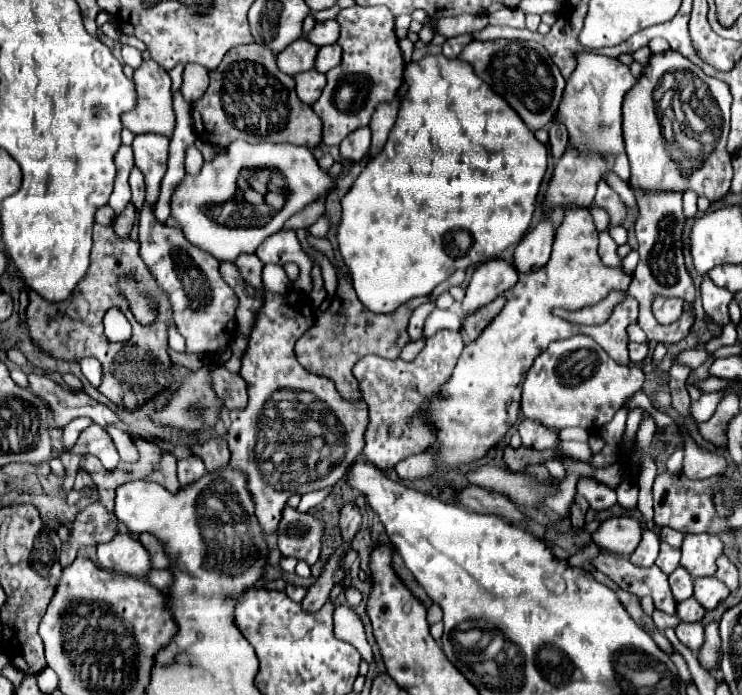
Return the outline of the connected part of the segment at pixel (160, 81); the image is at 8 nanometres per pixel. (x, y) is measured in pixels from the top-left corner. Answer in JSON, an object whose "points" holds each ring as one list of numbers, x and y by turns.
{"points":[[149,59,149,61,143,61,139,69,135,69,133,81,135,81,135,91,137,91,137,105,129,113,121,115,123,127,127,127,133,135,159,133,159,135,171,137,175,129,175,111,171,103,171,79,167,71,161,65,157,65,153,59]]}

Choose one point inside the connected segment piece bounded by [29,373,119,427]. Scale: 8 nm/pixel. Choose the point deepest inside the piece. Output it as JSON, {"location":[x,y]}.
{"location":[65,406]}

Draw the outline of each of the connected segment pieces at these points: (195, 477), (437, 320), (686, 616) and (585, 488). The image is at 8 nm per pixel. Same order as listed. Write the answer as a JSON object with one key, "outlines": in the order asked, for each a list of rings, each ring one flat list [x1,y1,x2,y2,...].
{"outlines":[[[197,455,179,459,177,467,179,467,179,483,181,483,183,489,189,487,189,485,193,485,193,481,199,481,207,473,201,457,197,457]],[[435,309,425,325,423,325,423,339,429,339,431,335,435,335,439,329,455,329,459,331,461,329,461,315,457,311,441,311,441,309]],[[689,597,677,605,677,615,681,621,701,621,705,615,705,609,695,597]],[[583,479,577,483,577,495,587,499,589,507,595,511,609,509,611,505,617,503,617,495,613,493,611,487,595,481,595,479]]]}

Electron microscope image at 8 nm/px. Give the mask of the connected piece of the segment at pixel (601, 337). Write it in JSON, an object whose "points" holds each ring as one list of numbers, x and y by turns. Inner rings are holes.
{"points":[[567,209,561,225,557,227,549,263,537,269,537,273,521,273,517,285,505,293,505,309,493,319,493,325,463,349,453,375,439,389,439,395,429,401,423,413,425,421,435,429,433,451,437,471,459,469,461,465,481,459,489,449,499,445,519,417,521,383,525,373,533,359,545,351,551,341,573,337,573,333,589,335,601,343,617,363,629,365,627,325,637,321,637,299,627,293,631,277,619,269,603,265,597,255,597,245,597,229,589,209],[611,291,621,291,625,297,615,305,611,317,603,325,573,325,551,315,553,307,577,311,587,305,595,305]]}

